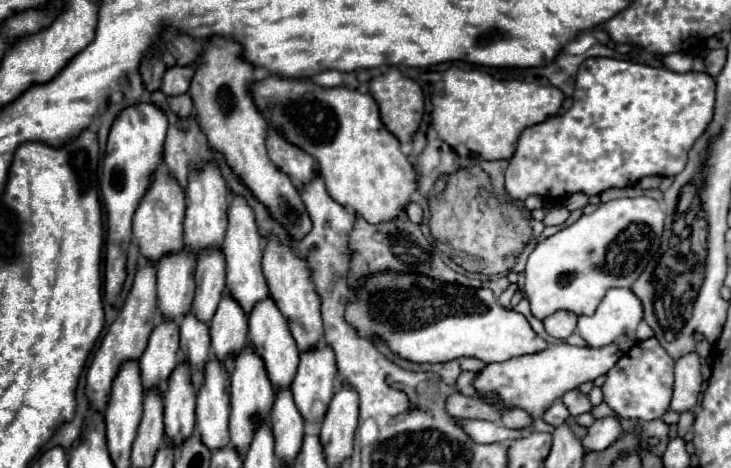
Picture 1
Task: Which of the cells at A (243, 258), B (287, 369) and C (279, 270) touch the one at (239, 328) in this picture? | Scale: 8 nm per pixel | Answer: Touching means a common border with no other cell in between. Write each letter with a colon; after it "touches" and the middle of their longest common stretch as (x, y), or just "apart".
A: touches (237, 301)
B: touches (248, 326)
C: apart

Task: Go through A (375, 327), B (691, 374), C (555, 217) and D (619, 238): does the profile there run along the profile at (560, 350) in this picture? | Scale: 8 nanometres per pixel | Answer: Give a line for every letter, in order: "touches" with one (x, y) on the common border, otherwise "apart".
A: touches (519, 356)
B: apart
C: apart
D: apart

